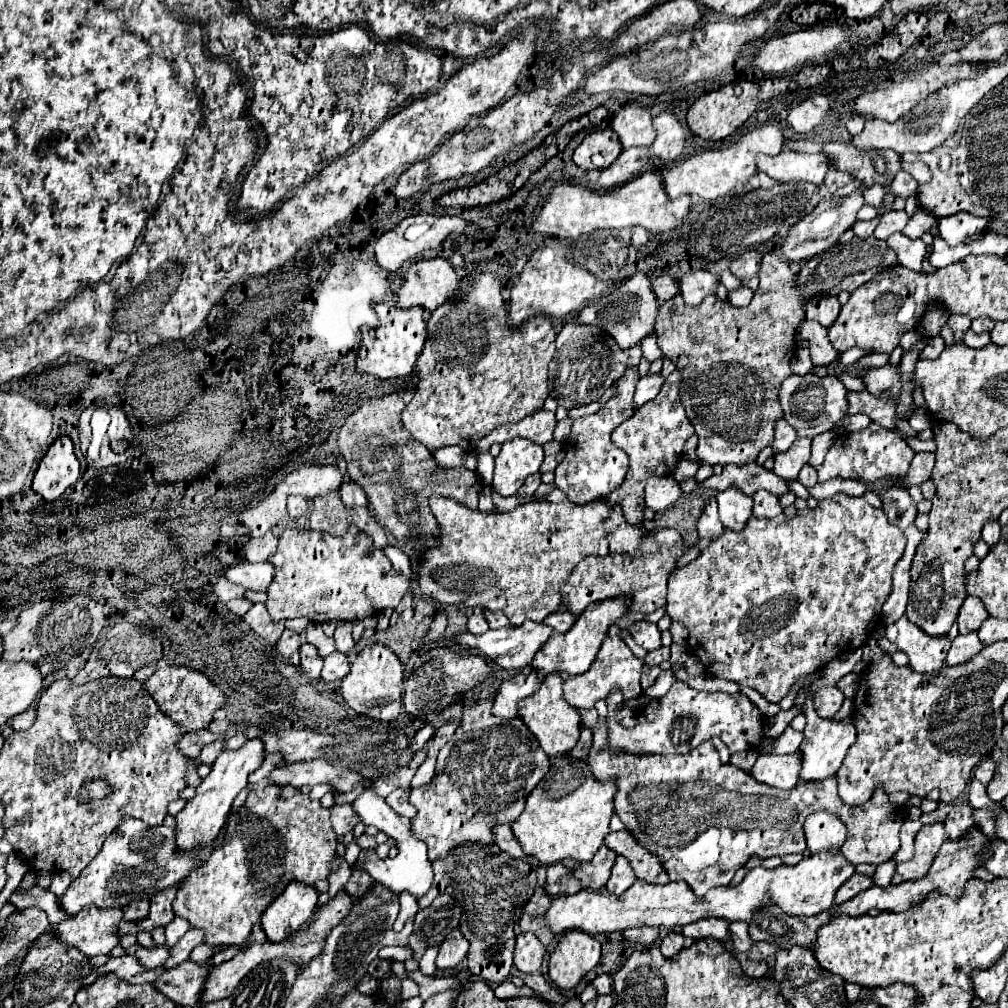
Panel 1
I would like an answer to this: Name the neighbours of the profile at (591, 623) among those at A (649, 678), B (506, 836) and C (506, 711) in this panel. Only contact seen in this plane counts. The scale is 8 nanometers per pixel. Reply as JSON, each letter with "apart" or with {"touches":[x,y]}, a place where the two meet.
{"A":"apart","B":"apart","C":{"touches":[537,671]}}

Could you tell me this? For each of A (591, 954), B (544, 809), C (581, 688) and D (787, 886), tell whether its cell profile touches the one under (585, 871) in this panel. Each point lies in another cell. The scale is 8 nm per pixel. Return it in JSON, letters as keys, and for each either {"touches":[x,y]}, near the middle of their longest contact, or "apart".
{"A":"apart","B":{"touches":[592,856]},"C":"apart","D":{"touches":[593,888]}}

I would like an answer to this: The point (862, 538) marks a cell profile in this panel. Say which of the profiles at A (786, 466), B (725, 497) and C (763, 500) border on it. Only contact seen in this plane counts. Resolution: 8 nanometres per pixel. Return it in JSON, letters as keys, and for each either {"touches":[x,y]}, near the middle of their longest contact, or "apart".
{"A":"apart","B":{"touches":[742,530]},"C":{"touches":[768,520]}}

